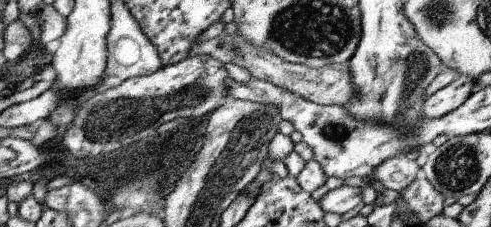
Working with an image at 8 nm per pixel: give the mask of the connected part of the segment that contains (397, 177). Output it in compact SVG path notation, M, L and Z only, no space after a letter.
M395 156L379 162L373 168L371 176L367 179L370 183L381 183L385 190L401 191L411 180L419 177L421 169L413 159L405 156Z

